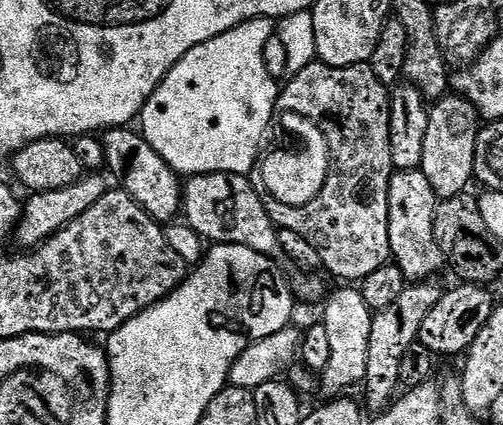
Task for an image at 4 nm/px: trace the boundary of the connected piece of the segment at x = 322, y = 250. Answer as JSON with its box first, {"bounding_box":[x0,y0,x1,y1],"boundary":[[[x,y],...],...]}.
{"bounding_box":[278,61,394,281],"boundary":[[[314,61],[310,65],[300,68],[298,74],[291,76],[291,78],[283,84],[282,90],[278,95],[278,103],[279,106],[284,109],[320,107],[318,124],[328,139],[329,151],[328,176],[325,179],[325,184],[322,185],[321,191],[309,204],[302,204],[300,207],[283,208],[283,226],[289,231],[298,233],[298,237],[306,237],[306,241],[310,241],[310,245],[314,245],[314,249],[318,249],[321,268],[323,268],[325,272],[328,270],[336,279],[353,279],[353,281],[359,281],[370,277],[370,273],[374,273],[374,269],[382,269],[383,267],[389,266],[390,260],[392,259],[392,250],[390,249],[390,233],[388,232],[388,190],[390,189],[390,181],[394,174],[392,158],[390,157],[390,105],[392,104],[392,100],[390,98],[389,88],[382,81],[378,81],[378,77],[374,77],[372,68],[368,63],[355,63],[349,67],[331,67],[325,63]]]}

